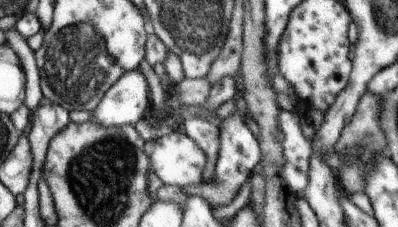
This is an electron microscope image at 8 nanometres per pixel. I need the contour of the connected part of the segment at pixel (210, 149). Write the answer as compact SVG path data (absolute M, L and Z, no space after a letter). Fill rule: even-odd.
M187 116L183 131L196 140L200 145L200 150L206 154L206 164L204 164L202 178L206 182L212 182L220 152L219 127L210 120Z

